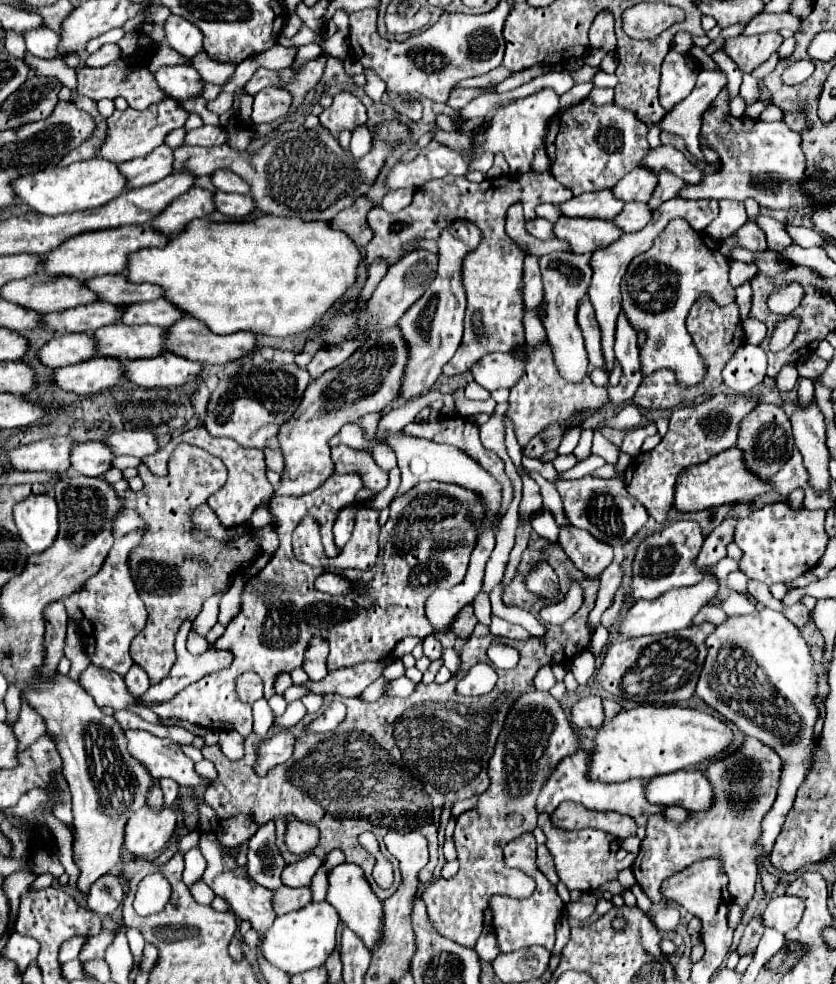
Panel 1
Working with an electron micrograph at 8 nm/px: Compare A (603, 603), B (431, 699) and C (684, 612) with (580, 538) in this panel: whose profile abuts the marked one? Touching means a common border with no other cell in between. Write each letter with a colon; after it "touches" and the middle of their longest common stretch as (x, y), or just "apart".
A: touches (605, 569)
B: touches (588, 578)
C: apart

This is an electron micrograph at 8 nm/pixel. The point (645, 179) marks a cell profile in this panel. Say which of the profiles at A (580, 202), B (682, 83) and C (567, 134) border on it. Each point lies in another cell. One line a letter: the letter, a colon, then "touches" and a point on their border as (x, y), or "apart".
A: touches (616, 197)
B: apart
C: touches (623, 175)

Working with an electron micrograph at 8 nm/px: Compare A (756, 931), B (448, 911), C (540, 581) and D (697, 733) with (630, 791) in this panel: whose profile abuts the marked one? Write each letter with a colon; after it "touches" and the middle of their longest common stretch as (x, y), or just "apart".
A: apart
B: touches (547, 777)
C: apart
D: touches (607, 782)

